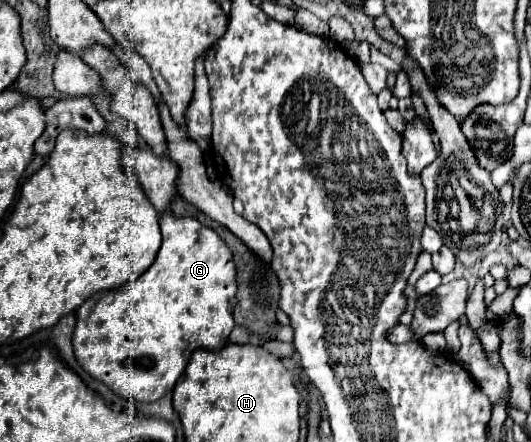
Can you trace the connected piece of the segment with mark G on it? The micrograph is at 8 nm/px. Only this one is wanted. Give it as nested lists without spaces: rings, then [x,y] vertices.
[[[163,211],[159,223],[163,245],[155,263],[127,289],[101,291],[87,299],[77,311],[77,325],[73,331],[73,349],[79,365],[113,393],[141,403],[157,401],[169,393],[195,349],[223,349],[235,325],[235,265],[229,247],[211,227],[193,217],[175,217],[171,211]]]

